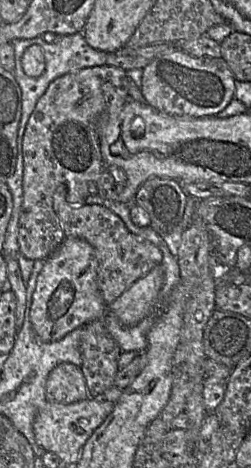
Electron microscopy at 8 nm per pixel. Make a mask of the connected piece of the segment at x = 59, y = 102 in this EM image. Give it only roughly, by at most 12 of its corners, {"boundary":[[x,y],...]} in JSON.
{"boundary":[[127,72],[53,80],[22,141],[19,254],[66,238],[54,193],[84,205],[105,164],[100,123],[129,99]]}

